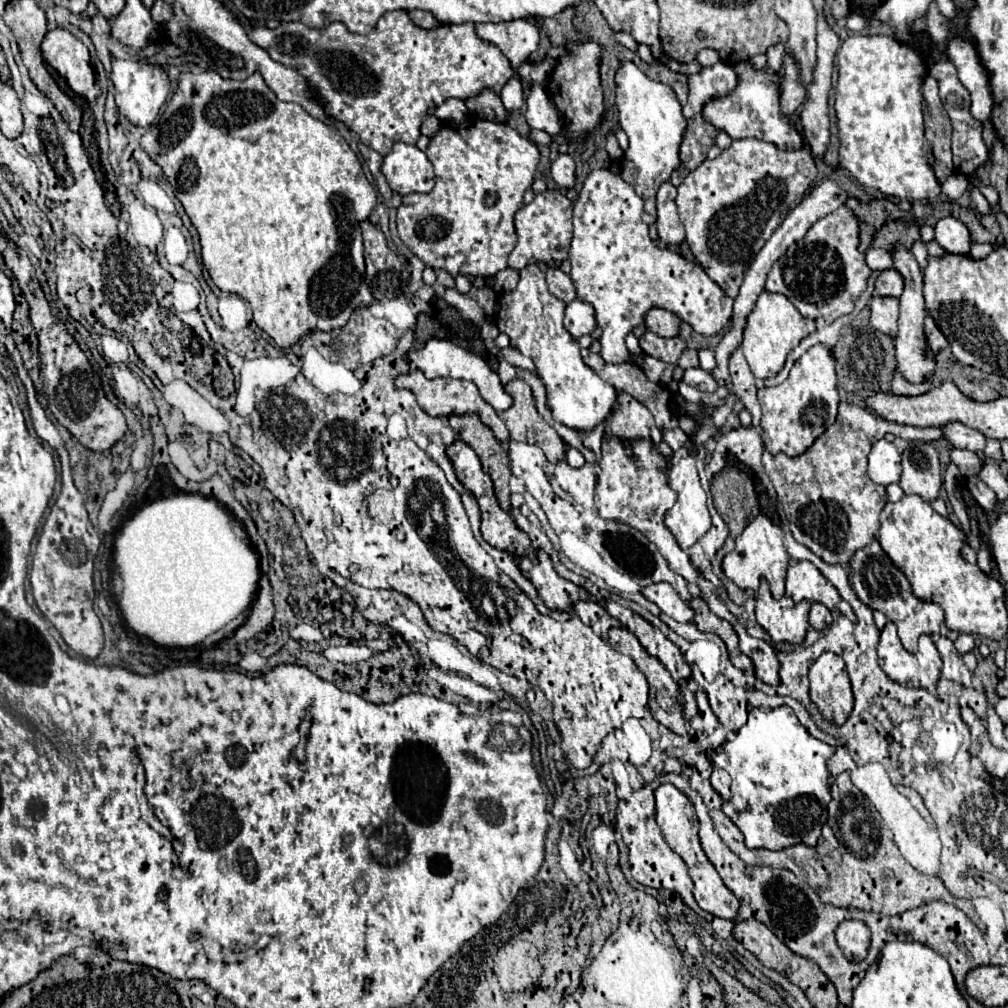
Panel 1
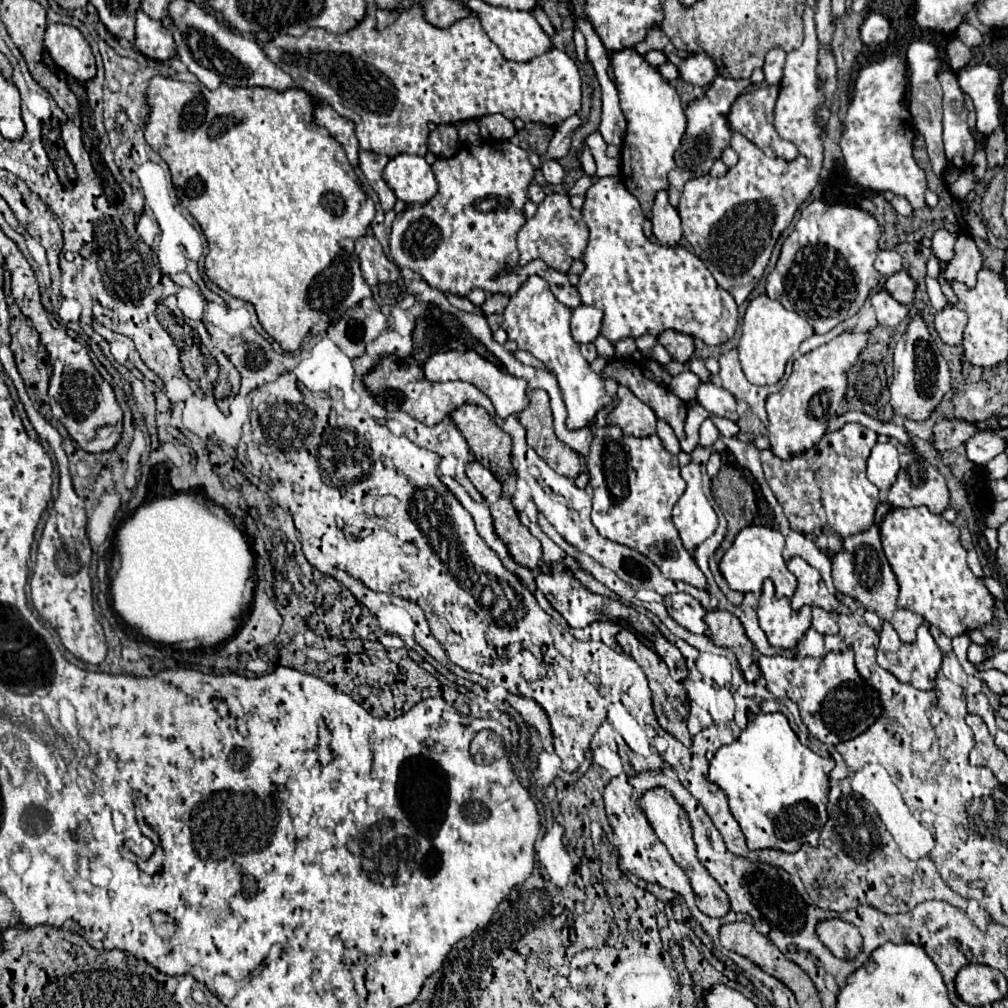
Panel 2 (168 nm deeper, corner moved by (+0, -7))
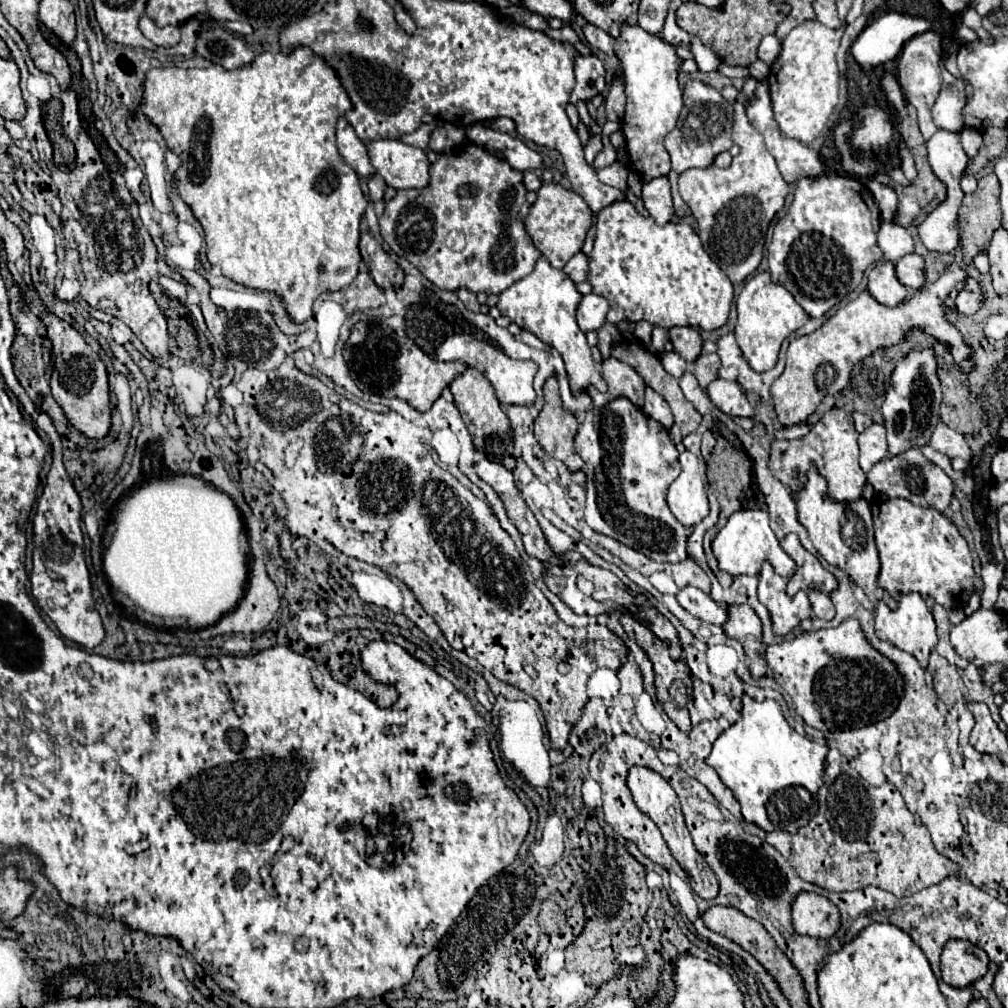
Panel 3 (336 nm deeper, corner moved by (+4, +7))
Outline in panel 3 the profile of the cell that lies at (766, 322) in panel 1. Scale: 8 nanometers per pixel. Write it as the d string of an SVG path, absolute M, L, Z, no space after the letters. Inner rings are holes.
M768 271L756 273L744 283L740 295L736 297L736 313L738 313L736 341L748 365L758 373L768 371L776 365L776 357L778 357L782 341L810 319L808 313L800 307L800 303L792 297L790 291L786 291L778 283L772 283Z

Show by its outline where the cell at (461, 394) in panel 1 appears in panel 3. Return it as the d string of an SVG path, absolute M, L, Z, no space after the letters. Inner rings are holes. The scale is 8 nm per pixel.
M358 321L350 329L350 337L342 347L344 361L350 369L350 377L364 393L376 393L384 397L398 397L408 401L418 411L428 411L440 397L442 389L466 369L462 361L442 363L428 357L412 339L400 337L388 325L378 321Z

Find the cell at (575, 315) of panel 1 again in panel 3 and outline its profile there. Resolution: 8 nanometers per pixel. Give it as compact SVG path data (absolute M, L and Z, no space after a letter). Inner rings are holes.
M590 293L590 295L584 295L580 305L578 305L578 327L582 331L596 331L604 325L606 321L606 313L608 313L608 301L604 301L604 297L596 295L596 293Z

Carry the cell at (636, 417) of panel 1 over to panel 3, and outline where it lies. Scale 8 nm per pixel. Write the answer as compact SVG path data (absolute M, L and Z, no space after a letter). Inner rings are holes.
M608 357L602 361L602 377L608 383L608 391L600 393L595 387L589 386L587 393L595 407L604 407L616 397L628 397L636 407L644 405L644 379L636 373L634 367Z

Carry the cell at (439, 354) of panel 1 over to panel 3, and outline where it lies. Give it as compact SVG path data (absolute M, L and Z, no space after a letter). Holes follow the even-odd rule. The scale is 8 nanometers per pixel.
M456 334L448 337L436 349L438 361L462 361L470 367L476 367L496 389L496 395L502 405L526 405L532 407L536 401L536 391L532 387L534 375L536 375L536 363L534 361L518 361L508 355L504 355L500 349L492 347L486 341L478 341L470 334Z

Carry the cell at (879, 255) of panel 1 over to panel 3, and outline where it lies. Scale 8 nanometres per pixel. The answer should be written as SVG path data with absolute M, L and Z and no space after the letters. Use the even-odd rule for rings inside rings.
M882 223L878 231L878 245L886 261L898 261L900 257L914 251L912 235L898 223Z

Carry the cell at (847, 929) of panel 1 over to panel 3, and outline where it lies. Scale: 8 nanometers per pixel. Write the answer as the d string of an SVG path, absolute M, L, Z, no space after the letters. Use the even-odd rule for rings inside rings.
M804 891L792 901L792 927L800 935L828 939L840 929L840 913L826 897Z

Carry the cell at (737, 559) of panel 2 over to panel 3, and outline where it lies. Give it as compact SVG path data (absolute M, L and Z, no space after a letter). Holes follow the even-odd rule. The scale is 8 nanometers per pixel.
M742 509L742 511L732 513L728 523L714 537L712 551L714 551L714 557L718 559L720 569L730 573L732 577L736 577L736 575L758 575L764 561L770 561L774 571L786 579L792 577L796 571L796 563L780 547L776 535L772 533L772 529L768 525L768 513L760 511L760 509Z

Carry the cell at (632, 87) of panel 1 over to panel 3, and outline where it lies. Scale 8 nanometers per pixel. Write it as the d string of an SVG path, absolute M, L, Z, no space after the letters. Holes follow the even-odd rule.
M596 25L584 27L584 37L592 47L612 53L622 61L624 87L626 87L626 115L622 119L622 131L626 135L626 149L630 153L630 167L640 173L642 181L668 175L670 155L664 147L664 137L674 129L682 111L682 91L678 85L678 73L684 59L678 57L676 47L662 37L646 33L638 25L622 25L620 37L610 37Z

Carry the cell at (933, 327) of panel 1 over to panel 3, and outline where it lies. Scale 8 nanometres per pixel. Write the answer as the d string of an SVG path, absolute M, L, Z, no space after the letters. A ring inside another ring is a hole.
M960 291L956 297L956 305L962 315L974 315L984 305L984 301L980 297L976 297L976 293L972 293L972 291Z

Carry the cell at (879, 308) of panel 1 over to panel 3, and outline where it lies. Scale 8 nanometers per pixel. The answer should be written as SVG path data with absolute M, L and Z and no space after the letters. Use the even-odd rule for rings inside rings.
M882 261L868 273L868 291L876 301L888 307L902 303L910 295L910 289L898 281L892 261Z

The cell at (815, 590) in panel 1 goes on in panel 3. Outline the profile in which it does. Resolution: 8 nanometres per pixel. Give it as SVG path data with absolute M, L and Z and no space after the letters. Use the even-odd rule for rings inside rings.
M788 533L782 541L780 541L782 549L796 561L798 569L796 573L790 577L788 581L788 595L796 595L800 589L818 589L818 591L825 591L831 593L837 588L837 580L835 577L826 571L820 563L820 559L812 553L808 553L800 539L794 533Z

